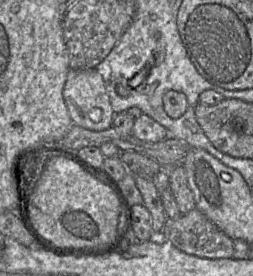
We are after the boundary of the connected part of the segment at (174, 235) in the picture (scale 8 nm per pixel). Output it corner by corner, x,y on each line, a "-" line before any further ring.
198,208
177,219
167,218
160,238
179,250
201,258
232,258
233,240

